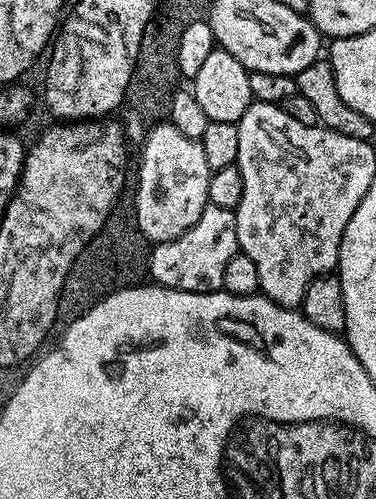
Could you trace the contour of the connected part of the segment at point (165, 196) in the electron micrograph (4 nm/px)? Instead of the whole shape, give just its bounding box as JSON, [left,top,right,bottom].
[136,124,212,243]

